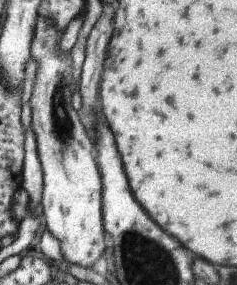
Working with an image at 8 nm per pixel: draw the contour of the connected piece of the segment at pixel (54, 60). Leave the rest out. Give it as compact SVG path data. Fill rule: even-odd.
M37 16L31 58L37 63L29 107L31 130L35 137L37 159L42 171L41 207L43 227L59 241L65 261L90 267L105 251L102 226L101 182L93 142L87 137L81 115L71 106L72 79L69 53L59 53L58 41L65 29L53 27L53 21Z

